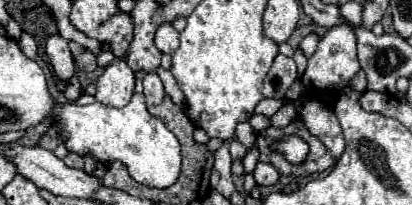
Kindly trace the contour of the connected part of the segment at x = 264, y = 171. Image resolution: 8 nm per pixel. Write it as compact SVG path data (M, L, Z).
M264 162L256 164L254 180L256 180L258 186L272 186L272 184L278 182L278 178L280 178L280 174L272 164L264 164Z

